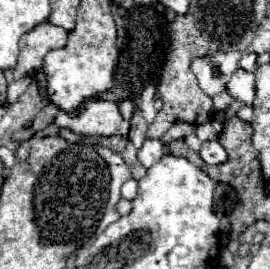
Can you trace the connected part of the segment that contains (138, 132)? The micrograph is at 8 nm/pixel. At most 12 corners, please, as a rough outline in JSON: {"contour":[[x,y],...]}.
{"contour":[[134,110],[128,134],[130,142],[140,148],[146,140],[146,120]]}

